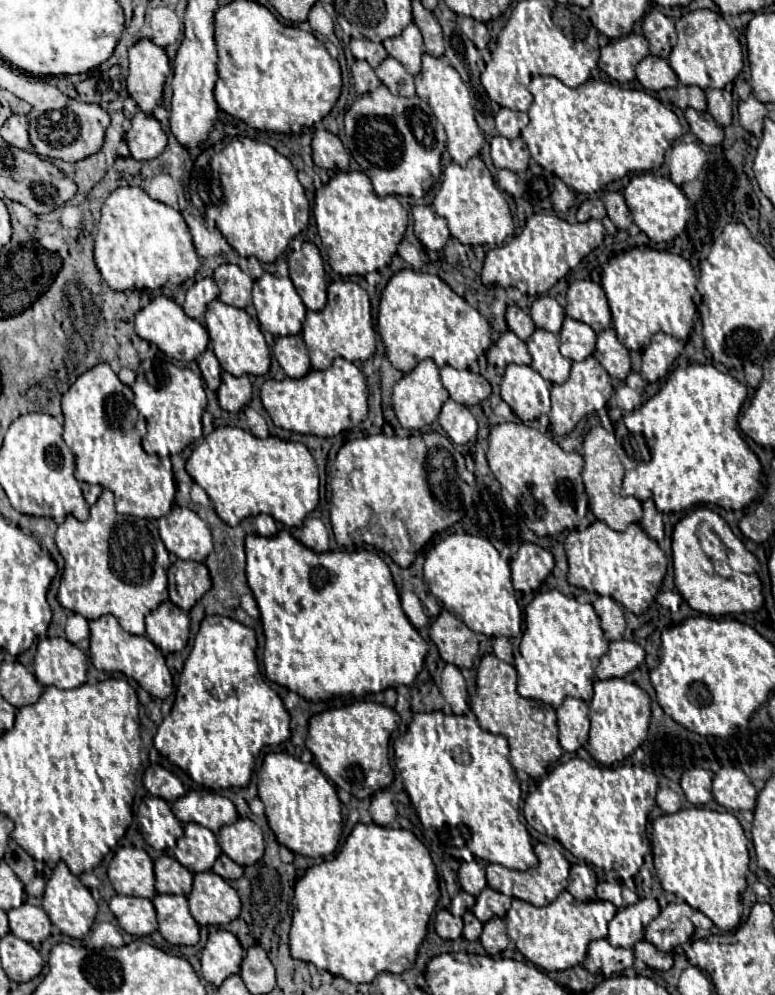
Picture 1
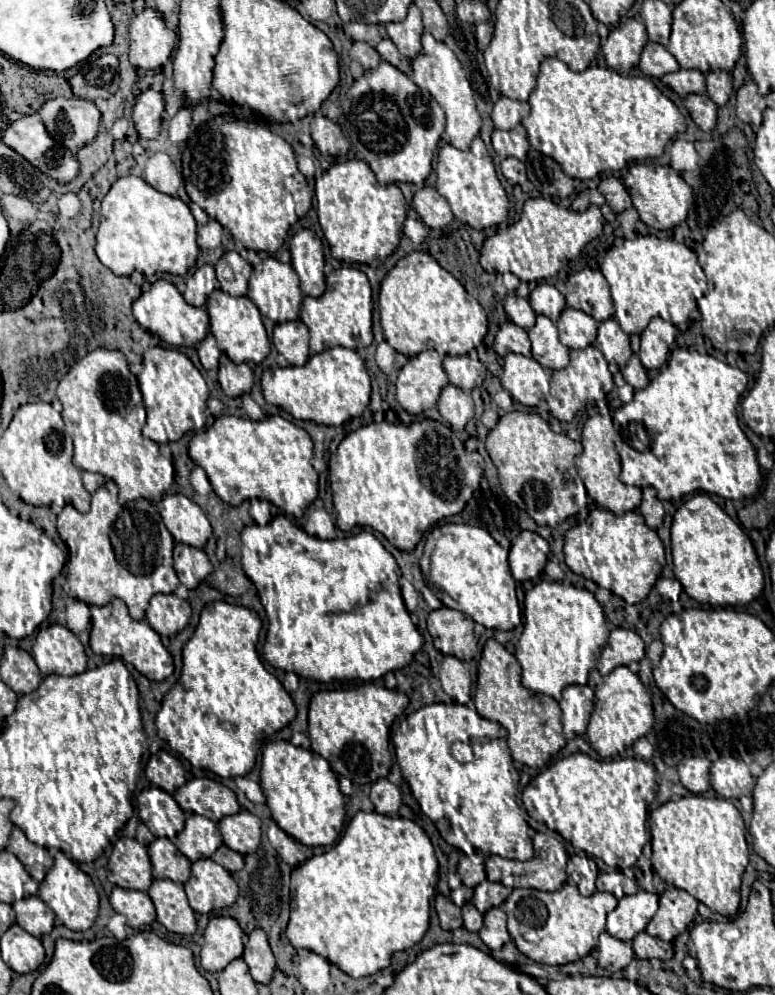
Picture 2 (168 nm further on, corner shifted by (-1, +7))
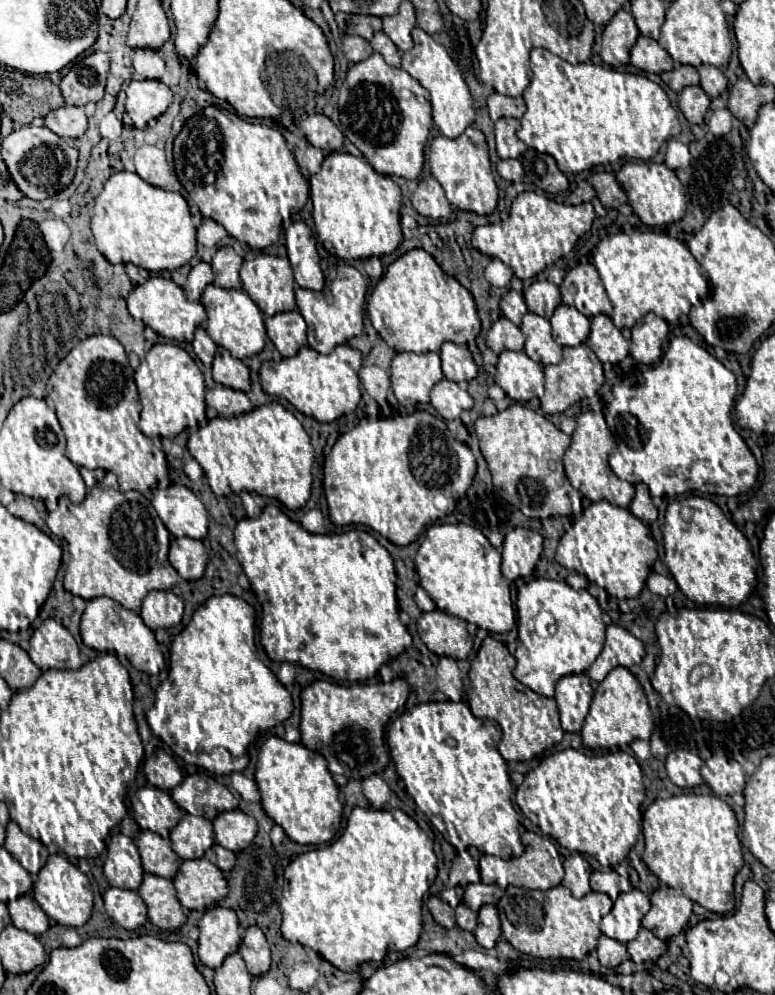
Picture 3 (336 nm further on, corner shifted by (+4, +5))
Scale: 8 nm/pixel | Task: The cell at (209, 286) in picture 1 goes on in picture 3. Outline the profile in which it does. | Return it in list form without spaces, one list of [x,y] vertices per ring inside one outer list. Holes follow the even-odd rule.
[[[197,263],[189,275],[187,275],[187,283],[183,285],[183,291],[187,295],[189,301],[199,301],[201,299],[201,293],[207,285],[213,283],[213,271],[211,271],[211,265],[209,263]]]

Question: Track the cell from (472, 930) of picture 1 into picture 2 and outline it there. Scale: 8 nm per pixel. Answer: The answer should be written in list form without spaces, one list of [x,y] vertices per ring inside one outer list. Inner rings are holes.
[[[466,903],[462,907],[462,919],[464,919],[464,927],[468,931],[480,931],[482,929],[482,921],[484,921],[484,915],[472,905],[472,903]]]

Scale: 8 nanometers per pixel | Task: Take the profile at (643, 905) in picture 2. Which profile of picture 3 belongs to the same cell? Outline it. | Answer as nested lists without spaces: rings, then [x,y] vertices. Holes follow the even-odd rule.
[[[639,889],[621,893],[613,909],[601,919],[601,933],[621,943],[633,941],[637,937],[637,931],[641,929],[641,919],[649,911],[649,907],[649,895]]]

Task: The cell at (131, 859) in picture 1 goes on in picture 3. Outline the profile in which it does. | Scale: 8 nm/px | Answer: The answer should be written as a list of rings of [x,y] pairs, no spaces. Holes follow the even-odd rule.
[[[123,833],[111,837],[111,843],[107,847],[107,861],[103,865],[103,875],[111,887],[133,891],[139,889],[143,881],[143,867],[131,837]]]

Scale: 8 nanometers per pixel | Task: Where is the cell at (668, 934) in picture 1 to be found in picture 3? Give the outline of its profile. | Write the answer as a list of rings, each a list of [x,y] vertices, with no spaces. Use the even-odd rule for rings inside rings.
[[[667,885],[657,887],[651,893],[651,909],[643,917],[641,925],[653,931],[659,939],[667,941],[681,933],[691,917],[693,901],[683,895],[681,889],[671,889]]]

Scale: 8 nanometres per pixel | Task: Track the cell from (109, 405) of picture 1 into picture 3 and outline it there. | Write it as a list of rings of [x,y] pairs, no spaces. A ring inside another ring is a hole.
[[[95,333],[95,335],[87,337],[85,341],[81,341],[77,347],[73,347],[65,355],[65,359],[57,365],[57,369],[51,373],[51,377],[47,381],[47,393],[49,393],[51,401],[55,403],[55,413],[57,413],[57,419],[61,423],[61,429],[67,439],[65,455],[75,465],[87,467],[87,469],[101,467],[105,471],[111,471],[117,475],[121,491],[135,489],[141,493],[145,493],[147,489],[153,489],[157,485],[157,475],[168,474],[169,465],[161,439],[147,437],[137,427],[141,403],[139,403],[137,387],[133,381],[133,369],[129,365],[123,345],[115,337]]]

